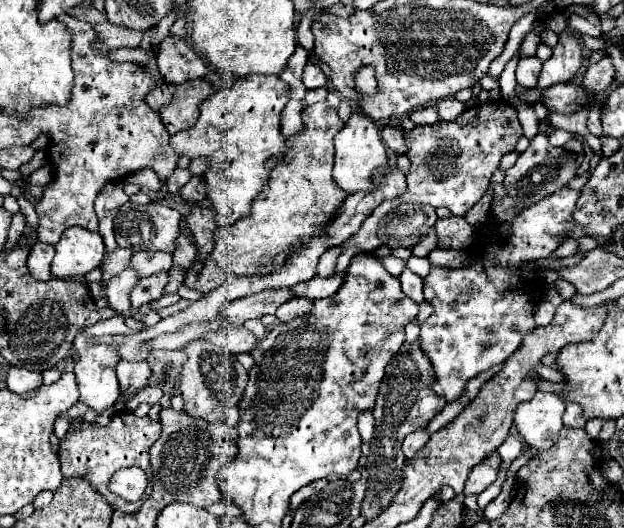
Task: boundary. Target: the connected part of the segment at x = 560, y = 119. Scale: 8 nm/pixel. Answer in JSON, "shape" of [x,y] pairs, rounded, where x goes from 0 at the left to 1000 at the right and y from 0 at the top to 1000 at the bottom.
{"shape":[[[939,205],[915,218],[896,218],[883,212],[883,222],[878,223],[889,242],[931,256],[950,288],[965,294],[962,263],[949,256],[939,239],[941,214],[942,206]]]}

